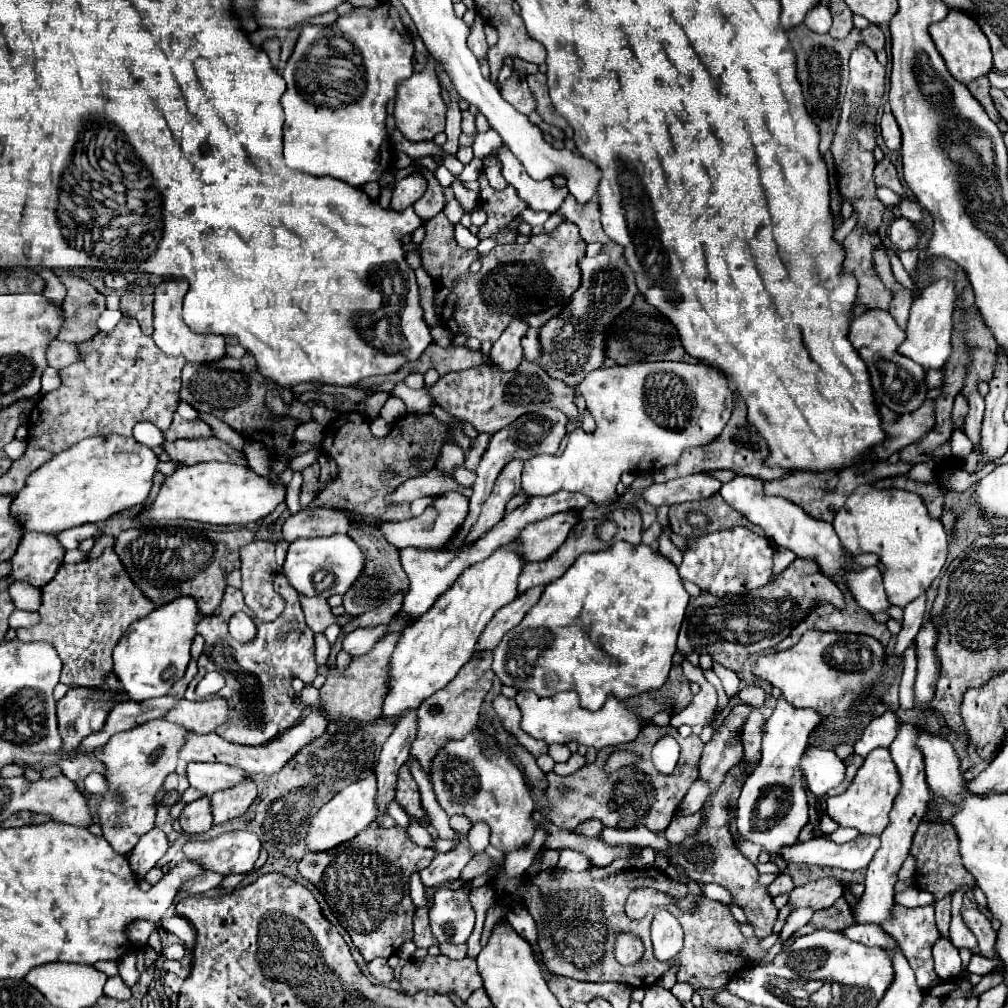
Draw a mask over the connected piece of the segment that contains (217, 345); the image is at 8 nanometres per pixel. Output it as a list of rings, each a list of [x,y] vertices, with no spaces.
[[[167,278],[161,284],[155,286],[155,306],[153,306],[153,322],[155,322],[155,332],[153,340],[155,344],[169,356],[183,356],[187,362],[193,364],[203,364],[211,360],[219,360],[225,354],[225,338],[215,336],[215,334],[197,334],[187,328],[187,324],[181,318],[181,302],[183,296],[187,294],[187,280],[179,278]]]

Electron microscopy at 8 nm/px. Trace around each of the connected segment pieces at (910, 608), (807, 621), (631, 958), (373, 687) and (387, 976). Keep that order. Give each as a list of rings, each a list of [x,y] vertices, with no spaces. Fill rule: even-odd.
[[[921,596],[921,598],[913,600],[911,604],[907,604],[903,612],[905,612],[905,614],[903,614],[903,628],[901,628],[901,632],[897,634],[895,648],[893,648],[891,652],[887,652],[885,660],[887,660],[891,654],[901,656],[901,654],[905,652],[905,648],[907,648],[907,646],[913,642],[913,638],[917,636],[919,626],[921,626],[921,622],[923,622],[923,612],[925,612],[925,596]]]
[[[839,584],[839,590],[845,596],[845,608],[837,608],[829,602],[817,602],[811,612],[791,630],[791,634],[777,644],[777,650],[787,650],[793,644],[799,642],[801,634],[807,630],[831,630],[829,632],[853,632],[853,634],[867,634],[873,636],[875,640],[879,640],[883,646],[889,644],[891,632],[887,630],[885,624],[875,622],[871,612],[859,608],[859,604],[855,604],[855,598],[851,596],[851,592],[847,592],[847,588],[843,588],[843,584]]]
[[[619,932],[615,936],[615,960],[619,964],[635,964],[643,956],[643,942],[633,932]]]
[[[389,634],[387,638],[379,640],[367,656],[357,656],[351,660],[351,664],[345,670],[339,670],[335,666],[329,666],[325,684],[319,688],[319,710],[327,714],[329,720],[337,720],[339,716],[357,720],[357,722],[375,722],[381,714],[381,704],[387,692],[387,668],[391,652],[397,644],[397,638],[401,634]]]
[[[375,958],[375,960],[371,960],[371,962],[369,962],[369,972],[371,972],[373,978],[375,978],[377,982],[381,982],[381,984],[389,984],[389,982],[395,978],[393,968],[389,968],[389,964],[387,964],[385,958]]]

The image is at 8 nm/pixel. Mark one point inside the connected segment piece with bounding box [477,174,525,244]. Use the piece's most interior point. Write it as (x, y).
(501, 207)

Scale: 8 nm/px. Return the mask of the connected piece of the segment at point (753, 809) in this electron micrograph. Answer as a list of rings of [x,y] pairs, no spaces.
[[[781,698],[775,712],[763,726],[761,760],[741,788],[737,804],[737,830],[743,838],[769,850],[771,856],[777,856],[783,846],[795,844],[801,828],[809,822],[809,802],[799,772],[799,760],[807,748],[809,734],[821,724],[823,716],[819,716],[819,712],[795,708]]]

